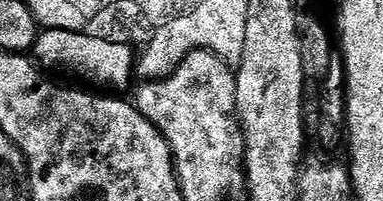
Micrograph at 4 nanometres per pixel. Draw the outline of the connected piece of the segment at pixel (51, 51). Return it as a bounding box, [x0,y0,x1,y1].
[33,29,137,92]

